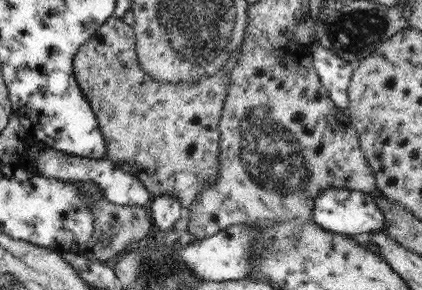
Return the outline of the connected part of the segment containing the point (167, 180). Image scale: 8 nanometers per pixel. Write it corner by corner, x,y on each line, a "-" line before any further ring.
110,16
102,26
78,49
72,61
72,75
77,87
91,107
104,138
107,160
126,174
143,183
150,195
170,195
180,203
182,215
190,203
210,181
219,174
218,119
230,88
228,74
219,70
210,77
171,84
152,80
138,66
135,55
133,29
121,19

